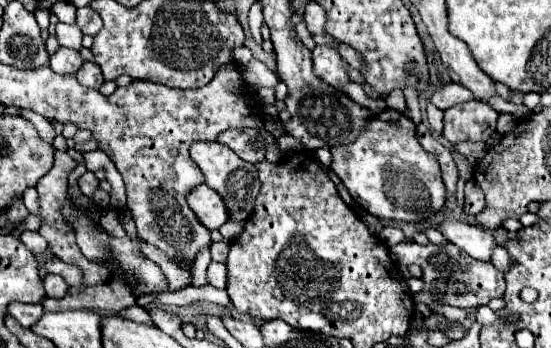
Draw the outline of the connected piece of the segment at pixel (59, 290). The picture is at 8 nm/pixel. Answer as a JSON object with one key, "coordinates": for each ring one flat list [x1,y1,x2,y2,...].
{"coordinates":[[48,274,42,282,44,282,44,288,46,288,46,296,64,298,64,294,68,292,66,280,62,276,58,276,58,274]]}

